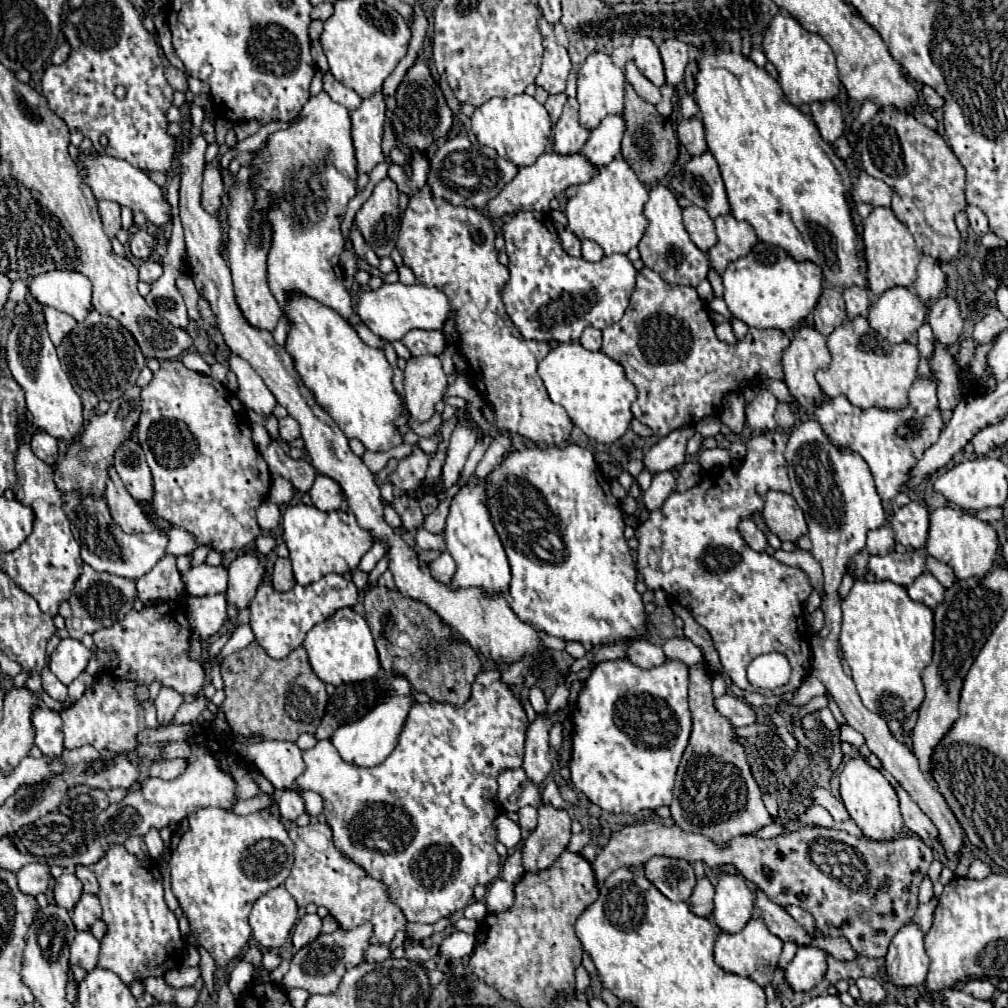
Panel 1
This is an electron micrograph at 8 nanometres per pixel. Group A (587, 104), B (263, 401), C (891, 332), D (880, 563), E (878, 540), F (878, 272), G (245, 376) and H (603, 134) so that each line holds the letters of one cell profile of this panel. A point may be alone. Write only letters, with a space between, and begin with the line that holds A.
A
B G
C
D
E
F
H

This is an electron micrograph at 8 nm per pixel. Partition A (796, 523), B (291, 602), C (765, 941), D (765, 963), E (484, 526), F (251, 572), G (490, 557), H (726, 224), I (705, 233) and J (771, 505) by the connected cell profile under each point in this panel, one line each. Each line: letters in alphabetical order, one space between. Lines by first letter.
A J
B
C D
E G
F
H
I

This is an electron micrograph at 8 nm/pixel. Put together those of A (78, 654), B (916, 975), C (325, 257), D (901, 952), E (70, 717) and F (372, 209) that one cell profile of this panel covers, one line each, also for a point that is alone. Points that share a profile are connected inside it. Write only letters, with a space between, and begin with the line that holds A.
A
B D
C
E
F

